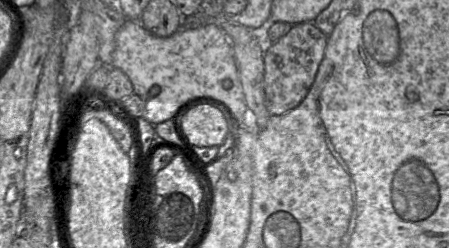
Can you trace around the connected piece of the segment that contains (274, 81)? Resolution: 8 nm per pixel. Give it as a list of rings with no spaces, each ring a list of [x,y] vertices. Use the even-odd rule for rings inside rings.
[[[314,23],[293,25],[277,42],[265,45],[265,105],[271,116],[279,116],[297,107],[311,88],[327,46],[326,36]]]

